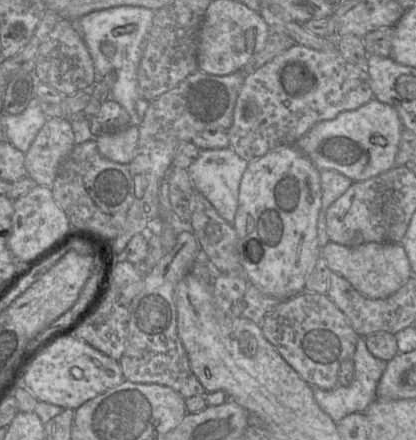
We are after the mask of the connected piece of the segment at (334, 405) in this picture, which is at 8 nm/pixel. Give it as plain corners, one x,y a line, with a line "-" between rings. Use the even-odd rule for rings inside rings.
358,336
352,361
354,373
352,382
348,386
343,387
338,385
332,390
312,387
317,404
336,424
348,414
365,412
368,405
376,399
377,385
387,365
385,360
374,357
368,351
365,339
362,336

